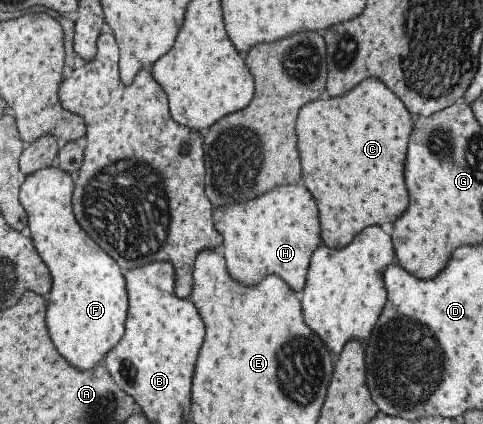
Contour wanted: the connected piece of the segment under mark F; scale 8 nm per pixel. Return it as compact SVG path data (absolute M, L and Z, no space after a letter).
M45 167L24 176L18 191L18 200L26 213L27 229L33 247L47 267L51 278L50 289L45 295L45 325L57 353L79 371L89 371L101 364L105 353L113 349L123 337L123 327L128 306L123 275L117 263L103 253L97 244L79 227L72 212L74 176L57 167Z

